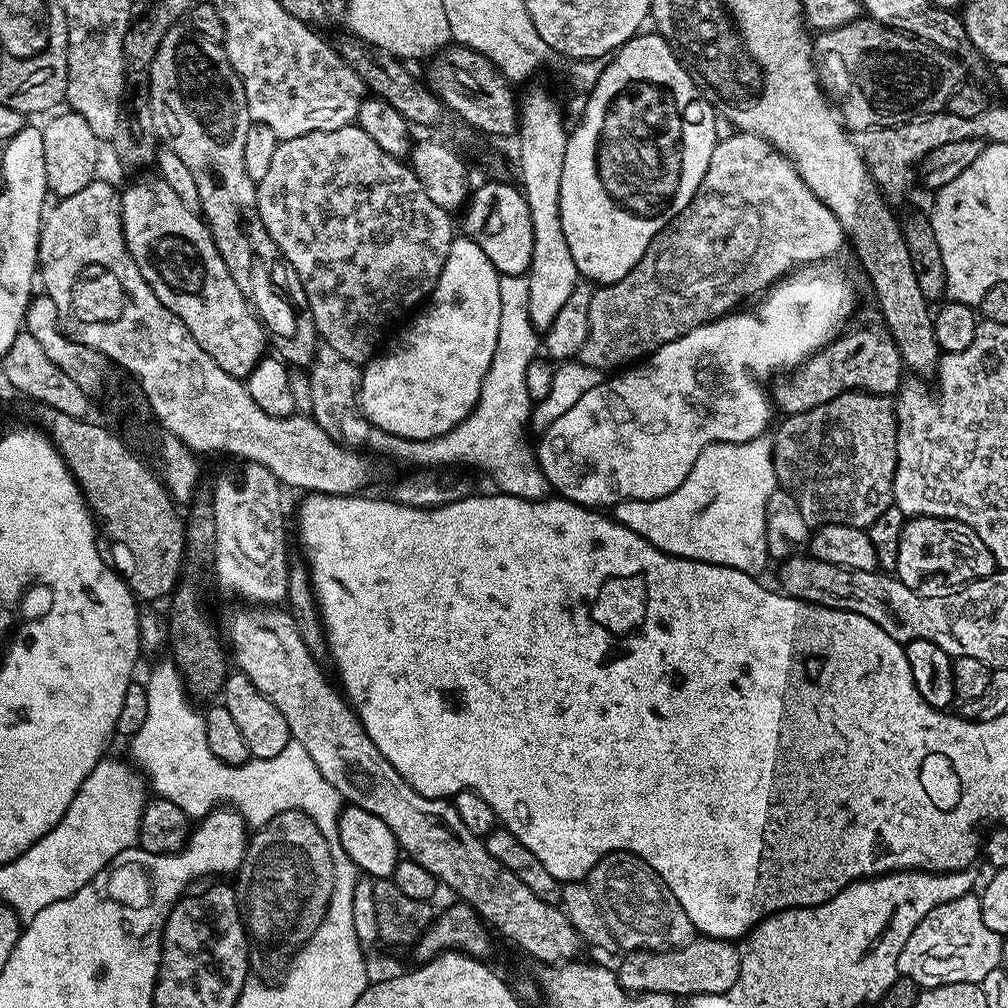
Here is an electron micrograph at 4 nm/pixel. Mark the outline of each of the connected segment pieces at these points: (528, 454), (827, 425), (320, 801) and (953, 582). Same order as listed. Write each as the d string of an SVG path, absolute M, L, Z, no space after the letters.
M527 275L501 276L498 282L498 295L502 301L502 322L498 322L498 346L494 346L494 358L490 358L490 370L486 370L480 397L469 416L461 424L454 426L454 430L438 438L421 440L398 438L381 428L369 427L367 447L393 456L400 464L410 464L416 468L440 468L443 464L469 464L472 468L481 468L482 471L489 472L493 482L500 487L497 489L505 496L517 496L523 500L543 500L549 495L550 489L548 480L536 462L533 445L531 443L528 445L528 436L524 433L528 428L528 419L532 416L533 430L536 434L543 434L556 421L557 416L566 414L566 410L570 410L570 406L574 406L574 402L578 402L578 398L582 398L586 390L594 390L594 386L601 384L606 376L601 369L594 366L586 366L579 362L561 363L556 368L554 383L550 385L550 394L546 394L546 398L539 400L534 407L530 394L526 394L526 366L530 366L530 362L537 359L542 348L542 340L536 327L530 322L530 282Z
M843 392L838 394L838 398L830 398L830 402L822 402L822 406L814 406L805 412L793 412L785 415L783 419L780 425L779 423L775 425L776 436L771 437L776 483L783 491L790 493L794 502L798 502L798 510L802 510L802 518L806 518L809 529L815 530L822 524L841 524L867 530L875 520L882 518L887 508L893 507L892 491L894 470L898 462L898 442L896 441L896 409L889 397L879 396L873 392Z
M165 658L153 666L146 687L146 722L142 722L142 730L131 737L131 759L157 797L174 802L178 810L196 822L203 820L213 808L234 808L252 830L286 810L298 810L306 813L314 826L324 832L333 854L342 853L342 838L338 838L340 795L322 778L318 766L314 766L310 754L306 754L300 744L289 742L286 750L274 754L274 758L250 758L244 764L227 764L211 753L210 742L202 735L201 713L196 713L197 705L185 691L184 680L171 659Z
M933 516L909 519L898 538L898 558L894 575L910 590L925 596L939 596L945 590L959 590L965 584L984 580L997 571L996 559L990 550L966 526L957 520L943 520Z

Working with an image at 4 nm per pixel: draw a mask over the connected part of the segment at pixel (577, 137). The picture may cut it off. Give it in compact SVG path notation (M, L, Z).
M644 30L627 40L623 46L616 49L614 55L605 63L602 78L587 93L584 113L580 121L568 134L566 158L562 162L562 190L560 191L560 217L562 218L562 234L566 234L566 246L570 246L570 258L574 258L574 266L581 277L596 280L597 285L613 284L630 270L646 254L646 250L658 233L665 228L678 214L688 211L688 206L696 196L696 185L706 176L706 166L710 166L710 154L714 154L715 124L718 113L708 103L707 96L690 78L687 70L680 65L680 59L672 54L672 47L666 43L664 37L655 30Z

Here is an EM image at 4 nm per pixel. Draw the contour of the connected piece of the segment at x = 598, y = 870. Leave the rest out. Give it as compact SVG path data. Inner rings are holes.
M632 852L606 854L588 872L586 883L602 918L606 918L606 926L610 926L610 934L614 934L617 949L625 953L669 952L694 939L686 910L678 906L678 898L674 898L672 891L660 881L659 874L641 856Z

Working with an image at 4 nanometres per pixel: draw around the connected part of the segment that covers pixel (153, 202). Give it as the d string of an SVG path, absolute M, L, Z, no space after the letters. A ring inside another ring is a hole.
M153 178L149 184L132 184L123 189L120 192L120 217L128 253L134 258L142 278L146 278L150 290L154 290L158 302L184 323L194 342L198 342L198 346L202 346L202 350L206 350L206 354L210 354L226 374L247 378L256 369L256 363L264 359L270 341L248 299L242 290L238 290L238 282L234 282L226 262L222 262L222 254L218 254L218 246L207 224L197 213L186 210L178 194L174 194L174 190L159 178Z

